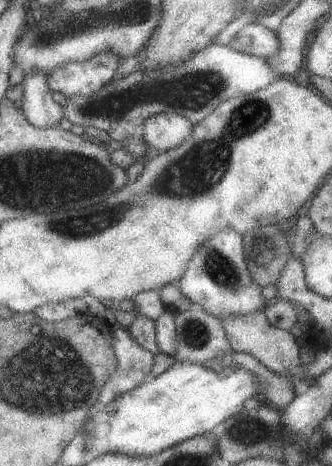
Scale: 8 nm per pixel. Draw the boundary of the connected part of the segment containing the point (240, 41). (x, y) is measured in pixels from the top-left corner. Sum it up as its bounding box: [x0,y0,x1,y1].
[225,22,278,58]

